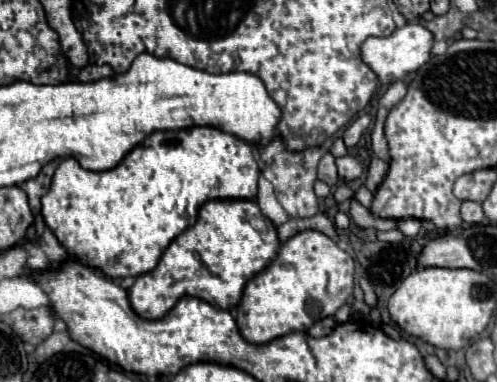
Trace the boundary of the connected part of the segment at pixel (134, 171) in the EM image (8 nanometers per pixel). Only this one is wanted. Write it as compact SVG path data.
M193 126L185 130L161 130L147 136L147 142L137 144L111 170L91 172L79 166L75 158L65 158L51 180L49 192L41 198L41 214L47 226L57 236L59 244L83 264L99 268L109 278L141 276L151 272L163 250L187 230L187 222L197 218L201 204L215 198L249 198L257 196L259 166L253 158L253 148L219 128Z

